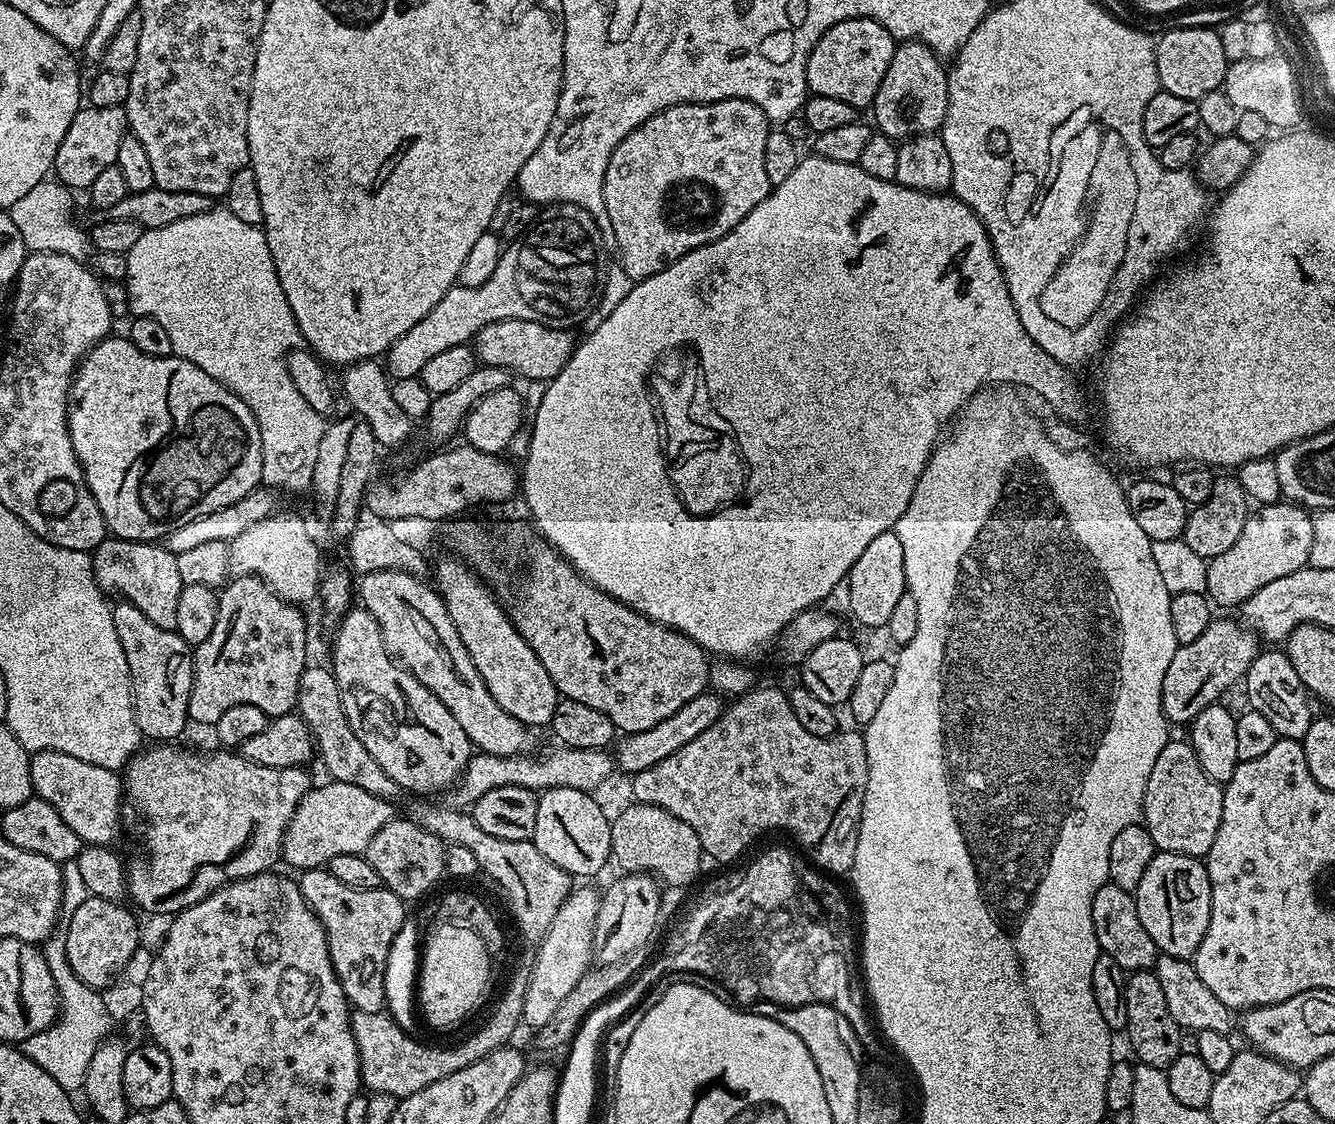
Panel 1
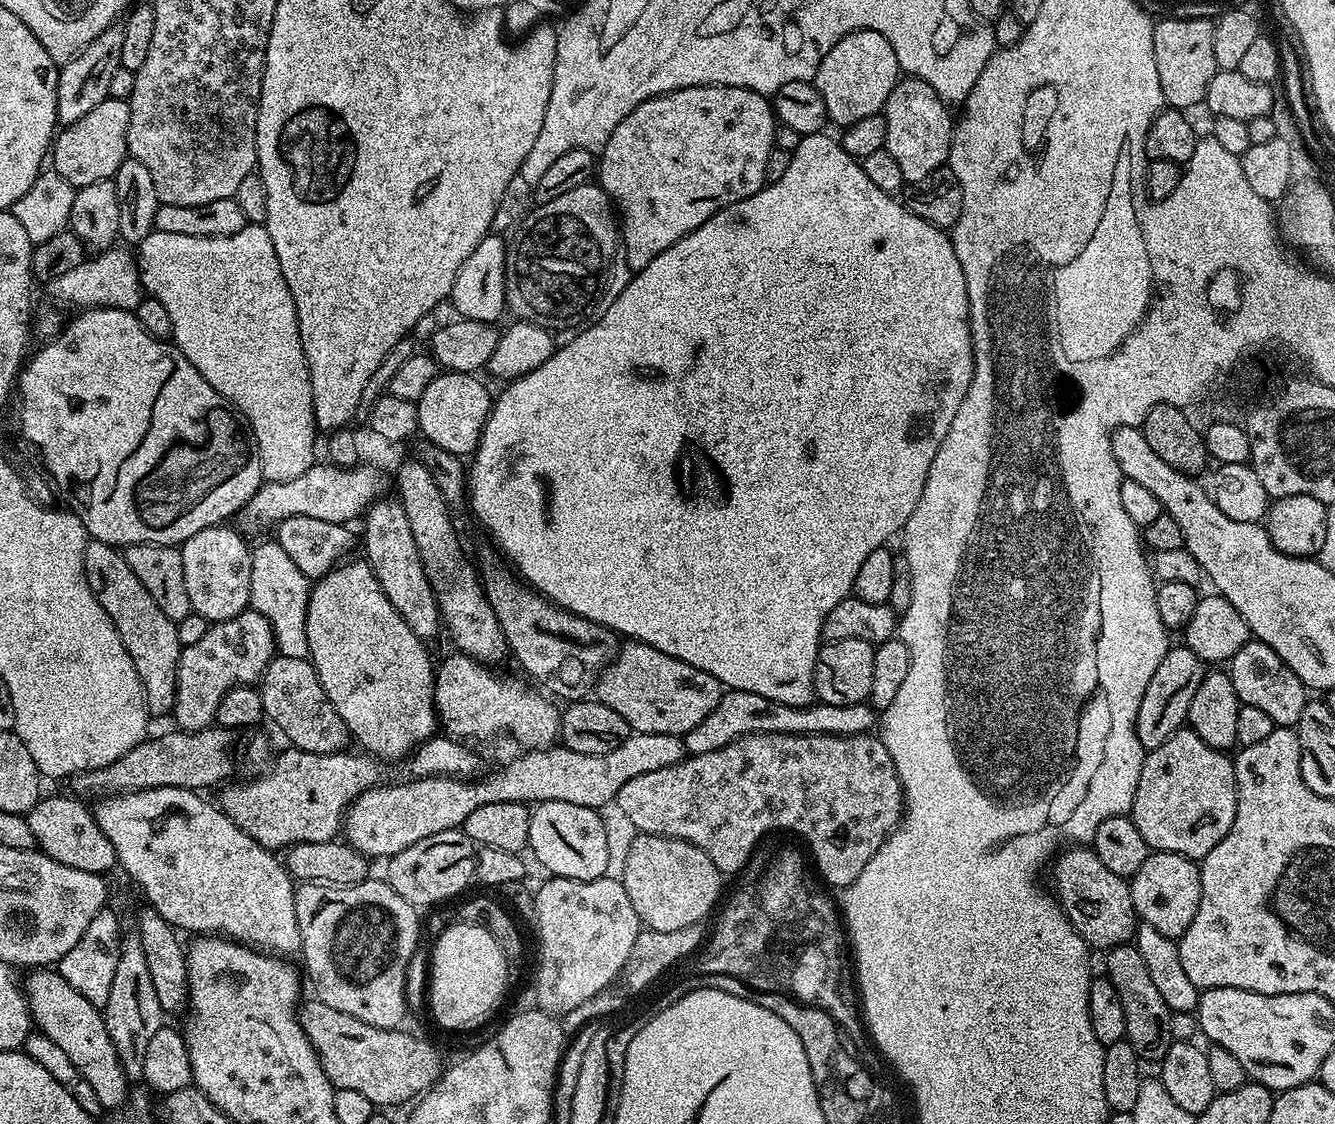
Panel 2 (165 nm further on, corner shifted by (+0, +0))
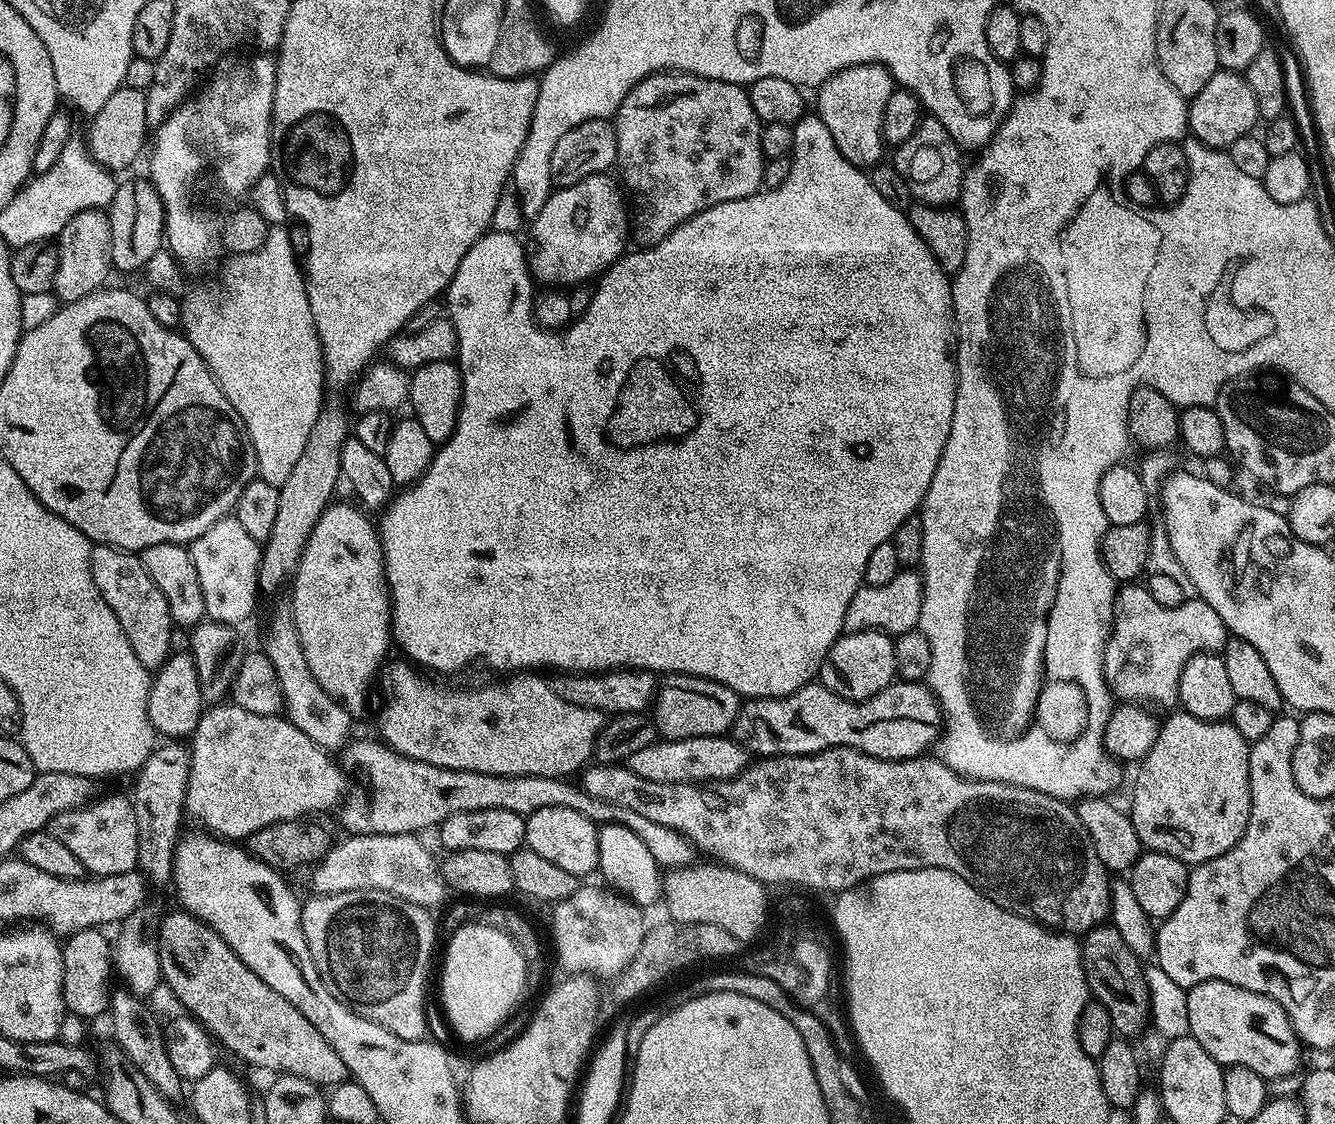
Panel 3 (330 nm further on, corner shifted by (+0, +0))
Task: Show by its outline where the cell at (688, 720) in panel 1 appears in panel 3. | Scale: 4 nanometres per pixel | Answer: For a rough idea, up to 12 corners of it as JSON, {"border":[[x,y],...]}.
{"border":[[813,682],[748,698],[730,735],[753,757],[853,748],[925,755],[942,713],[893,682],[847,700]]}

